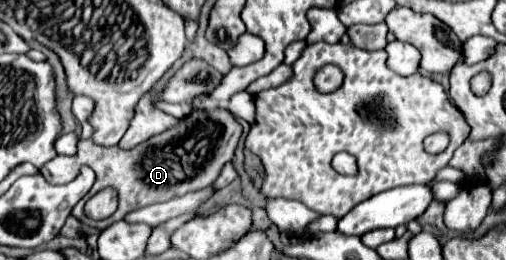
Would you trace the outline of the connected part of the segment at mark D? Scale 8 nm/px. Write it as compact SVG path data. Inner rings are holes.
M199 107L189 111L187 117L179 119L175 127L169 127L163 133L149 137L147 141L135 145L133 149L121 149L119 145L101 147L95 145L91 139L79 139L75 155L57 155L55 159L51 159L41 167L41 173L49 183L69 183L79 174L81 163L97 169L97 181L89 195L93 197L95 193L107 187L115 189L119 195L117 211L109 219L91 221L89 217L83 215L83 205L87 201L83 197L73 207L71 215L89 227L105 229L111 223L121 221L127 213L135 209L169 201L173 197L181 197L185 193L199 191L201 187L211 185L219 177L221 167L233 159L241 133L243 133L241 123L231 115L231 111L223 107L211 107L211 109Z

